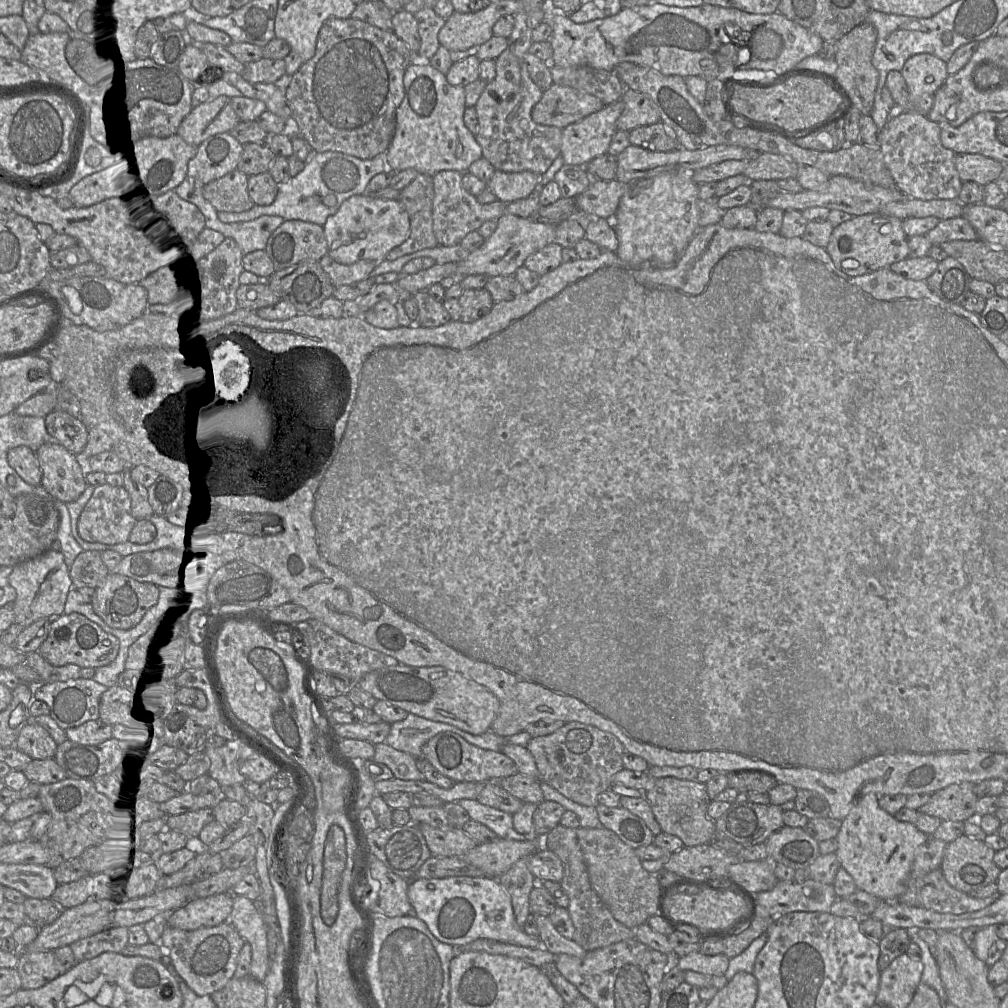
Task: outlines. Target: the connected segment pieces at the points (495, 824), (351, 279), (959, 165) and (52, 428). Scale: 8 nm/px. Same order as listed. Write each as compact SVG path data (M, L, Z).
M461 799L454 802L458 803L468 813L470 819L492 830L499 839L521 841L536 838L534 832L518 833L513 827L512 815L507 812L484 805L474 799Z
M328 254L319 260L319 264L336 288L367 279L378 265L371 260L360 260L354 264L344 265L335 262Z
M957 153L955 167L962 182L972 181L982 186L1001 177L1004 164L981 154Z
M61 410L45 416L48 434L75 455L81 455L88 441L89 428L77 417Z

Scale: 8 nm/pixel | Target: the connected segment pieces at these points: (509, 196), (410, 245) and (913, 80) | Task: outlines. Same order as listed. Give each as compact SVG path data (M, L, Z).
M496 170L487 188L497 200L507 204L527 198L540 181L541 175L531 171L503 172Z
M418 174L400 192L398 201L409 216L410 233L401 245L395 247L386 255L386 260L394 261L416 251L438 246L433 231L433 199L433 177L426 174Z
M929 53L911 56L903 65L901 73L908 87L908 106L895 104L890 108L890 117L906 110L915 110L919 99L924 95L935 94L949 76L947 63Z

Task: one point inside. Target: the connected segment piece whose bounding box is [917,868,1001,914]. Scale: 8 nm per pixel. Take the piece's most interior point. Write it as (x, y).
(935, 893)

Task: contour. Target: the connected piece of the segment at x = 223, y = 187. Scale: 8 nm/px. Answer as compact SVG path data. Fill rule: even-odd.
M233 170L203 185L202 195L217 212L244 212L255 204L247 192L248 176Z

